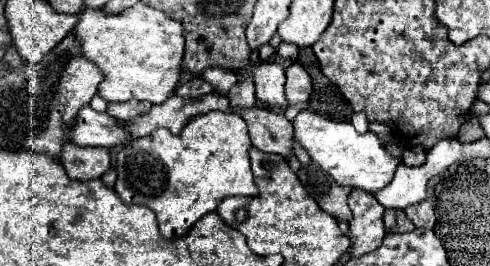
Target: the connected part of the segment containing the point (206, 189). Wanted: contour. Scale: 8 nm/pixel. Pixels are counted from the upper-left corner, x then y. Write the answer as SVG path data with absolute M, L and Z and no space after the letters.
M206 112L200 118L192 118L180 134L172 134L166 128L132 140L116 156L116 194L126 204L142 204L156 212L160 234L164 238L178 238L188 232L188 228L200 220L204 214L218 208L226 196L256 196L258 188L250 170L250 152L252 140L248 134L246 120L236 112Z

